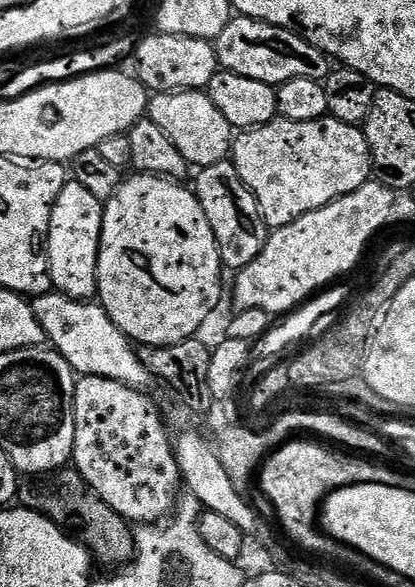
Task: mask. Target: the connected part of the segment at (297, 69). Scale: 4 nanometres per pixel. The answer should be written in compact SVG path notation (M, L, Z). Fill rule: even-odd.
M230 16L227 27L223 27L223 31L219 31L219 35L212 42L221 69L243 75L247 79L259 79L259 83L274 87L291 79L315 79L324 82L331 72L330 58L323 51L319 51L319 47L311 47L307 39L292 33L290 29L275 27L259 19Z

